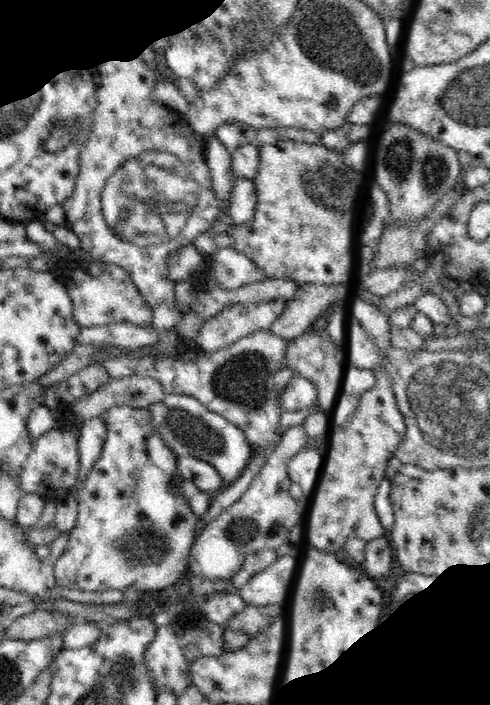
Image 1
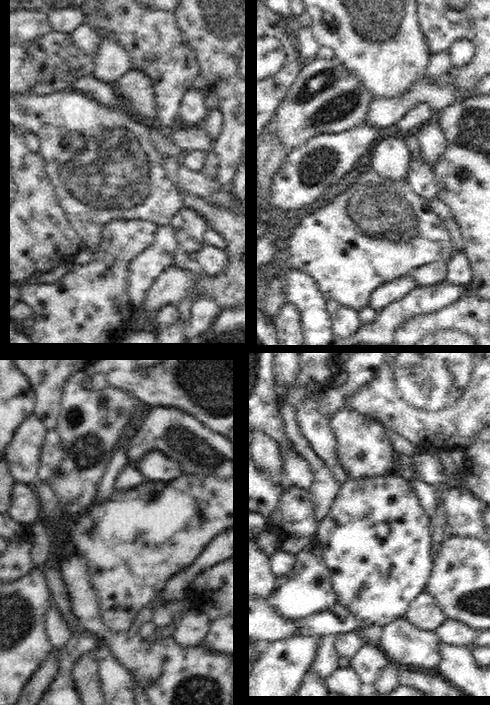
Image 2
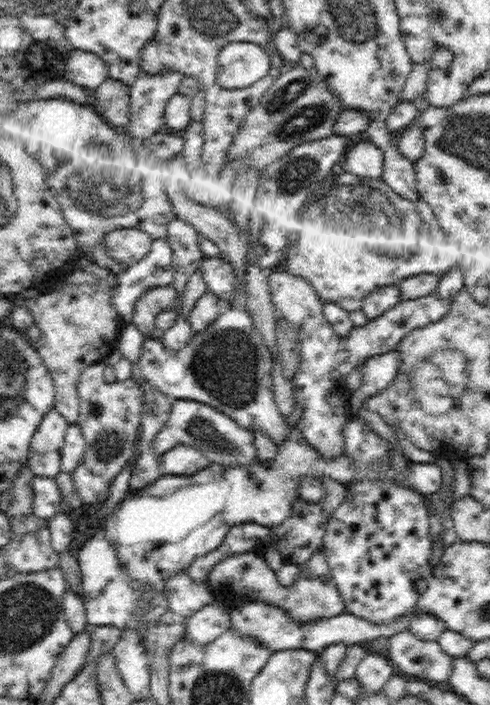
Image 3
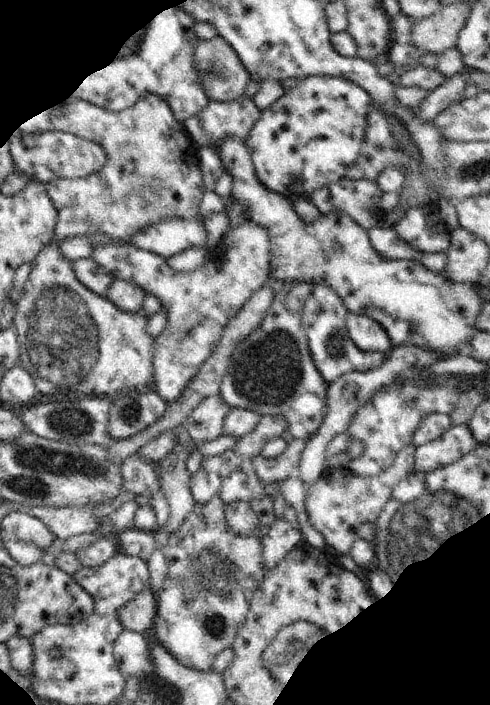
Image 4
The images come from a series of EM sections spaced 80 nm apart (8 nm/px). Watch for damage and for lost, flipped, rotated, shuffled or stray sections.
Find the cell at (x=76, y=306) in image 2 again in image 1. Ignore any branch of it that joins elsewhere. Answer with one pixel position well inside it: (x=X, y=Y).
(x=331, y=483)

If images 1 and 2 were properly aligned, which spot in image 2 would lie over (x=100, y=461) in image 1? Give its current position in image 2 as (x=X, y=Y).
(x=207, y=547)

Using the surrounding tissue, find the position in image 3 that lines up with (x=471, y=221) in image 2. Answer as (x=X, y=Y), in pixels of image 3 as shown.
(x=452, y=228)

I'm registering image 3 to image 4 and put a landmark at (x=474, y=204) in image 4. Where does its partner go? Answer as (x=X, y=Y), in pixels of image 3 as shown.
(x=217, y=624)

